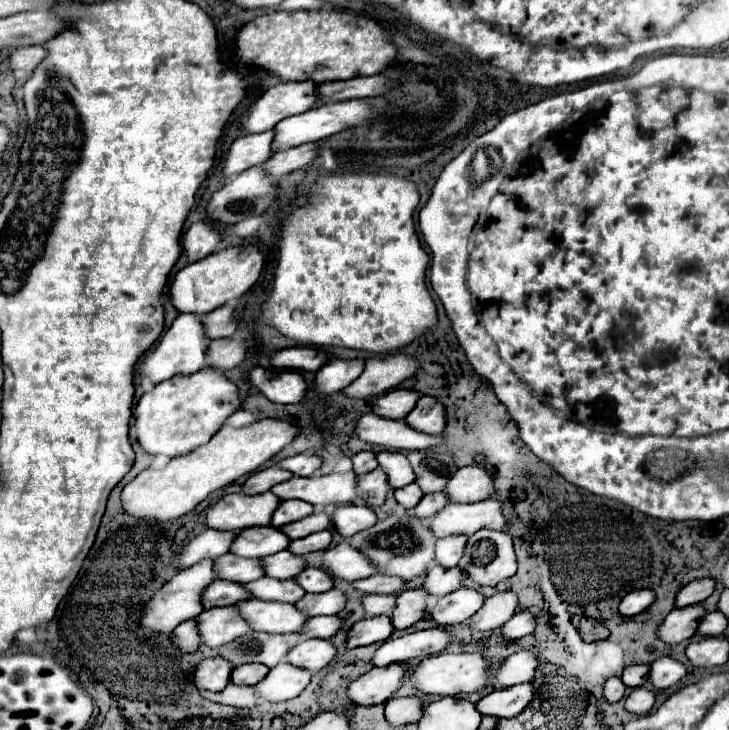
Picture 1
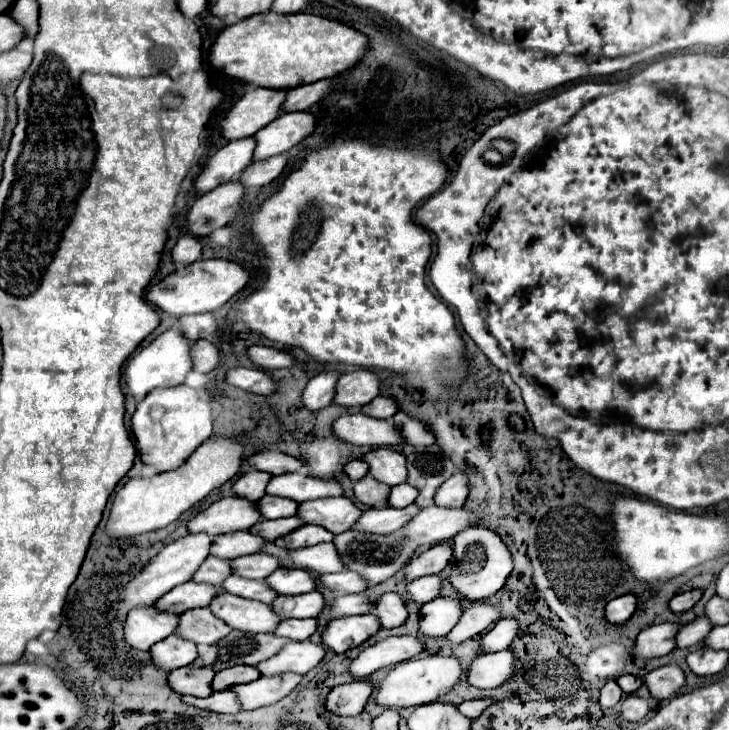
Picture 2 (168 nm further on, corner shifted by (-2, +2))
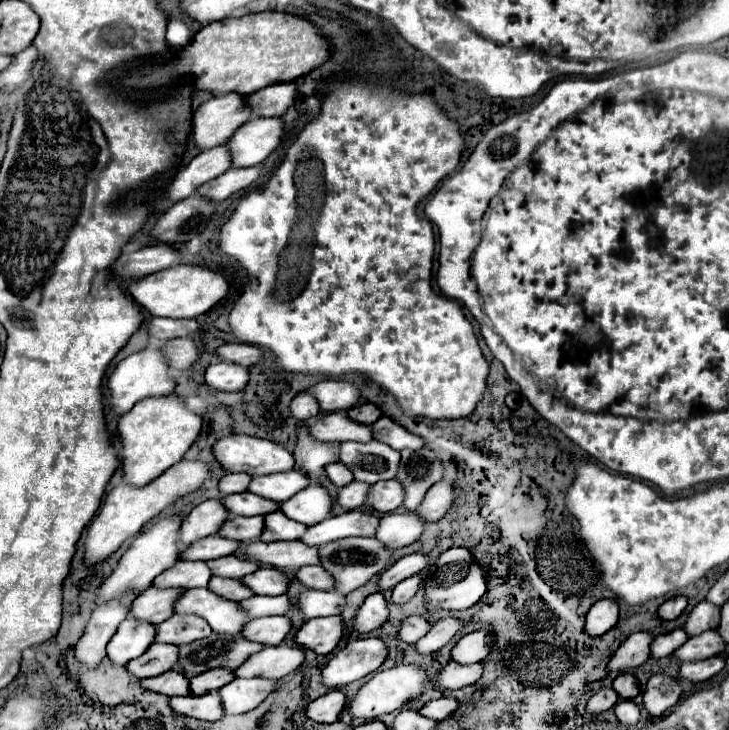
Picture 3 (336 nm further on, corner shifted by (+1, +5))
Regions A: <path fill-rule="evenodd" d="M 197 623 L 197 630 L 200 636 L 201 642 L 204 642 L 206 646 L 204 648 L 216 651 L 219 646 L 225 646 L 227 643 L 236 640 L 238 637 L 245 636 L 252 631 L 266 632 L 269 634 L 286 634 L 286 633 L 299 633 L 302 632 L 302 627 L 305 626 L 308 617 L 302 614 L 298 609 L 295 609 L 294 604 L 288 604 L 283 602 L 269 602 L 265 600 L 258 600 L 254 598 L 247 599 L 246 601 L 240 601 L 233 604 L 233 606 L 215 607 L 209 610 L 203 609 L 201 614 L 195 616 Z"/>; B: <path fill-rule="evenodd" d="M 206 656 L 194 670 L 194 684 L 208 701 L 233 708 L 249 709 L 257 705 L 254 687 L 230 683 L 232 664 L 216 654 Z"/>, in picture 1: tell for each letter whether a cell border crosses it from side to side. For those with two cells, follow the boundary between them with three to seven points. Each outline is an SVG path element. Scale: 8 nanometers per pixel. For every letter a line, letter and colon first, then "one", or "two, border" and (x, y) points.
A: two, border (233, 604), (240, 616), (253, 630)
B: two, border (229, 683), (217, 691), (201, 691)

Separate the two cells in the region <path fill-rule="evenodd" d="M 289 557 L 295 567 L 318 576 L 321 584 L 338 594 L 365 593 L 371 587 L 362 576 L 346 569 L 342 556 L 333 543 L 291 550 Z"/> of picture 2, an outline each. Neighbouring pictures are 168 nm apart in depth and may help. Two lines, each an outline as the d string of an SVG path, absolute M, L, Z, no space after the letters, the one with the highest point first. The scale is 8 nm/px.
M320 543L312 547L291 550L289 557L295 567L308 570L315 576L347 570L342 556L333 543Z
M348 569L345 572L319 575L318 581L338 594L365 593L371 587L362 576Z

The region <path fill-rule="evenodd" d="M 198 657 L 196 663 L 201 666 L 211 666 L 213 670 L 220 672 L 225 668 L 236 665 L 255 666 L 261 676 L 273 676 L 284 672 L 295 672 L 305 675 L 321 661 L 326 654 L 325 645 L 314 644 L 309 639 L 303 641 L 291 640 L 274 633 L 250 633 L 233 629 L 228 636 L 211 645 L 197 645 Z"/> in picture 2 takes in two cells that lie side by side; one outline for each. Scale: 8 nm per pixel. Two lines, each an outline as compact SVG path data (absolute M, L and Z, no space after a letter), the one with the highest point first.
M233 629L228 636L211 645L197 645L196 663L220 672L236 665L256 666L272 659L288 642L274 633L250 633Z
M309 639L291 640L278 654L272 656L272 659L265 660L255 667L260 671L261 676L273 676L284 672L305 675L321 664L325 654L326 647L322 643L314 644Z

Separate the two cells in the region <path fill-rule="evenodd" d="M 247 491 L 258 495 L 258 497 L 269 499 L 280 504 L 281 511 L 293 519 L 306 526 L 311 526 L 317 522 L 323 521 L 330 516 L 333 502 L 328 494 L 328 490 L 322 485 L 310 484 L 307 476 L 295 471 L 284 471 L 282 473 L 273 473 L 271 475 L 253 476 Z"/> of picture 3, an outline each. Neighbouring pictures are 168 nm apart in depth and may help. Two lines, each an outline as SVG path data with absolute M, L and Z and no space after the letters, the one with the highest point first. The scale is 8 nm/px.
M294 468L292 471L277 474L253 476L247 486L247 491L281 504L293 497L294 493L298 493L309 485L309 478L302 476L302 473L298 473Z
M310 484L281 503L280 508L289 519L311 526L330 516L332 505L333 502L325 487Z

